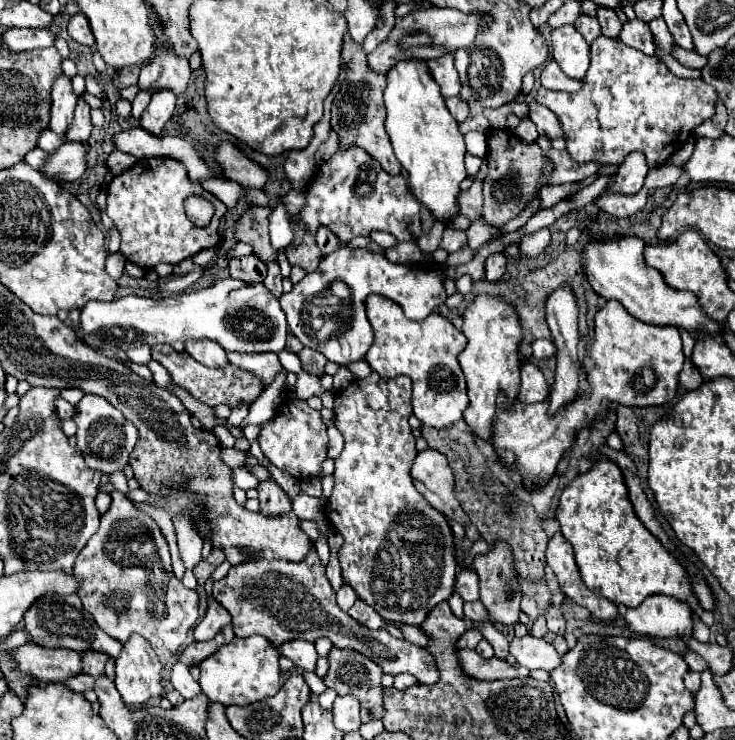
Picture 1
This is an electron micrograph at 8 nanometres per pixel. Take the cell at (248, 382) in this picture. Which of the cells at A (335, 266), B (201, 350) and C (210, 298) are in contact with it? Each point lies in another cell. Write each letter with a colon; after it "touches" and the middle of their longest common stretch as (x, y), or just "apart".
A: apart
B: touches (204, 364)
C: touches (161, 344)

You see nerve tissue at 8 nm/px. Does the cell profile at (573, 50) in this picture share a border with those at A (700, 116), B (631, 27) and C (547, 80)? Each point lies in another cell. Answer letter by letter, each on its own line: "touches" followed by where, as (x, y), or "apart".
A: touches (589, 62)
B: apart
C: touches (564, 72)

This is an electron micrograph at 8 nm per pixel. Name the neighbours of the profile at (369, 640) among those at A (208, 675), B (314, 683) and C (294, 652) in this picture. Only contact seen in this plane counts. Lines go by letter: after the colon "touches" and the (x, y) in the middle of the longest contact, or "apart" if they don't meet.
A: touches (260, 636)
B: apart
C: touches (295, 639)

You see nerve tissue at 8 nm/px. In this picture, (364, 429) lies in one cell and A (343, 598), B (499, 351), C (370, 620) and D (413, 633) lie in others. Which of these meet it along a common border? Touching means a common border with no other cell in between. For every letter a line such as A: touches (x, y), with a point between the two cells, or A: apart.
A: touches (352, 588)
B: apart
C: touches (372, 608)
D: touches (403, 622)

